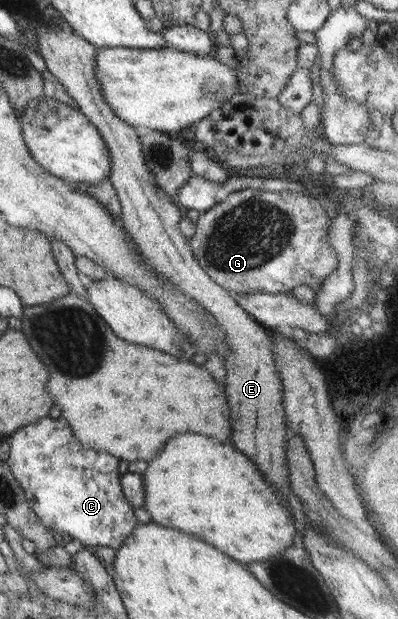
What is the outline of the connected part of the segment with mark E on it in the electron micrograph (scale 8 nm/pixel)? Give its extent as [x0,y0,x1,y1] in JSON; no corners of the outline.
[35,19,308,545]

